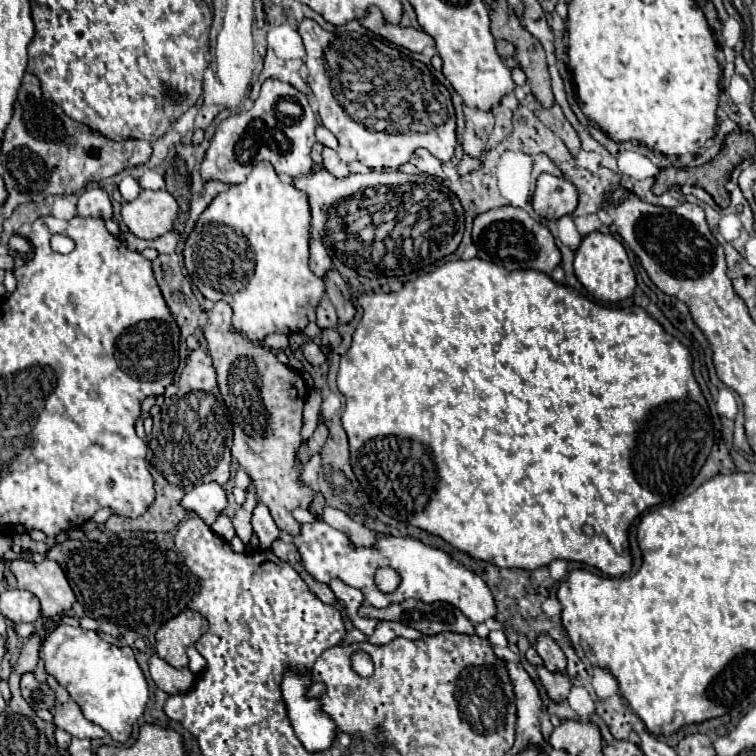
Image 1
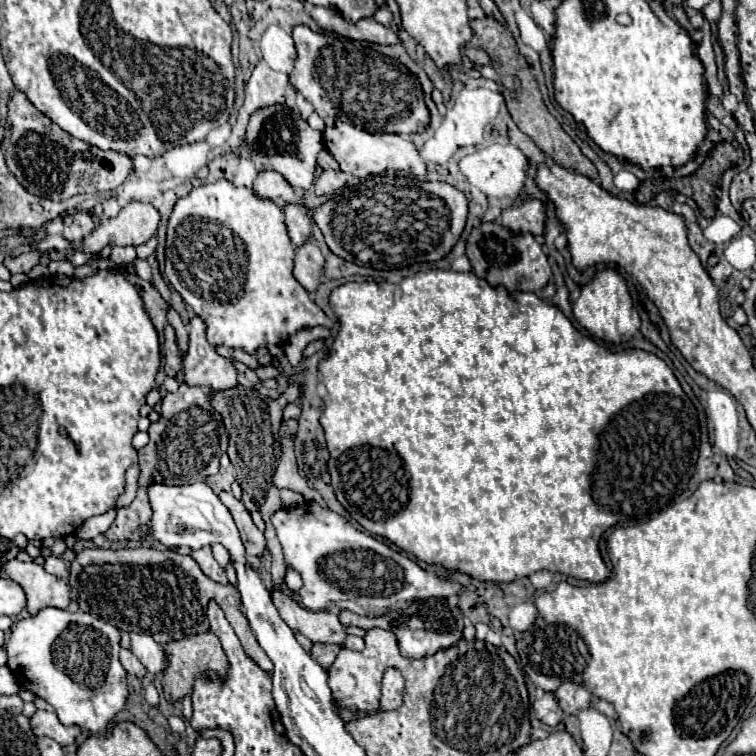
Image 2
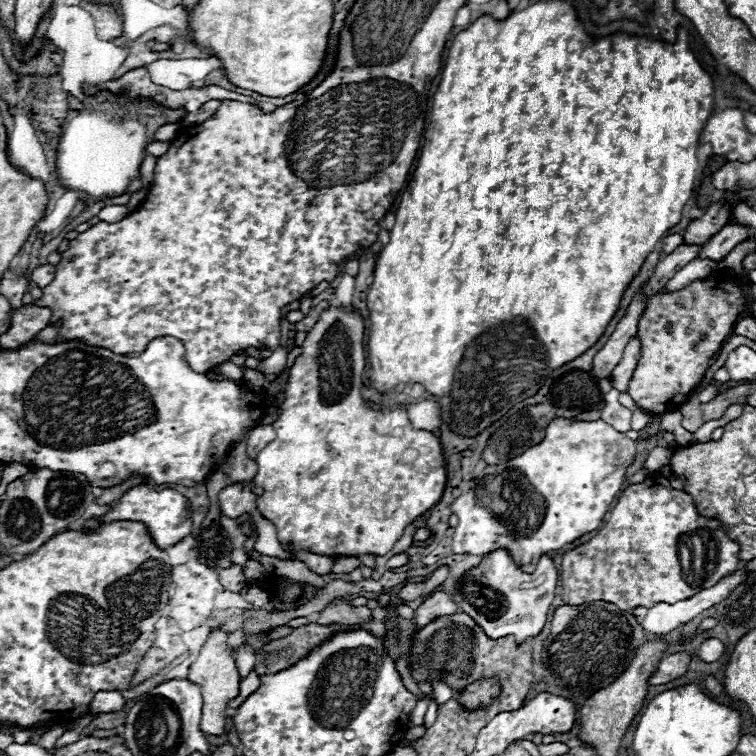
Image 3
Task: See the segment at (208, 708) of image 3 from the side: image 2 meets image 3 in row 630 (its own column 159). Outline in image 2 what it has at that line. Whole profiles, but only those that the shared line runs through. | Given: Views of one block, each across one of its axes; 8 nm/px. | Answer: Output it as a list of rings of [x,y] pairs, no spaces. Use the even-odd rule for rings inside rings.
[[[130,202],[126,204],[118,216],[102,220],[102,224],[82,240],[80,252],[100,252],[106,244],[110,246],[140,246],[144,242],[148,242],[160,224],[160,212],[152,206],[152,204],[144,204],[144,202]]]

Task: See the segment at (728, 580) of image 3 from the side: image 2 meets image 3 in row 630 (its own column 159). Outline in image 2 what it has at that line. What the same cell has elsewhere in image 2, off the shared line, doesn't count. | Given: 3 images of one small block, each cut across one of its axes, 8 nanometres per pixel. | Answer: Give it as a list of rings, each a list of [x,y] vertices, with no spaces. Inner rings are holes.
[[[130,632],[130,650],[132,654],[144,664],[144,668],[150,672],[150,674],[158,674],[158,672],[164,672],[166,668],[166,652],[162,646],[158,646],[152,636],[146,636],[146,634],[136,634],[136,632]]]

